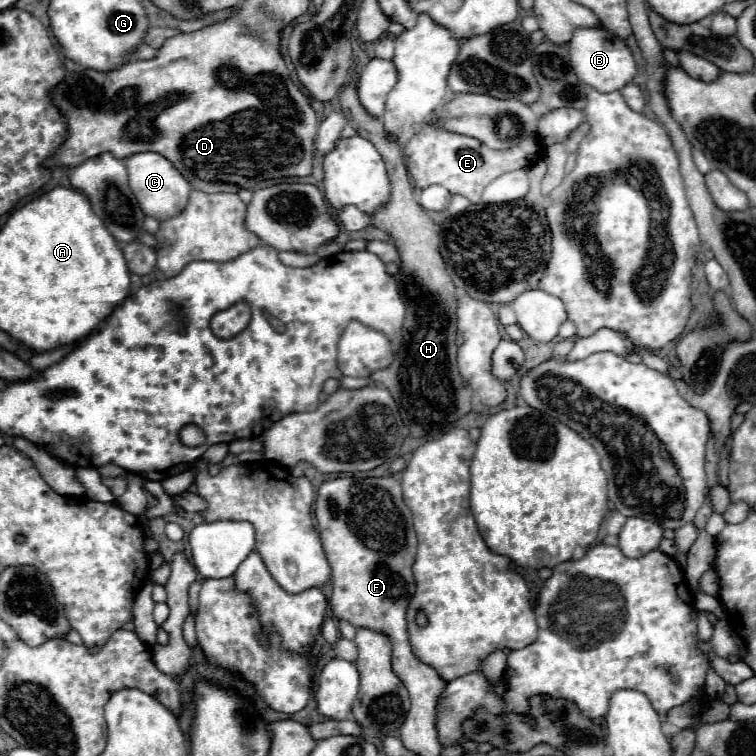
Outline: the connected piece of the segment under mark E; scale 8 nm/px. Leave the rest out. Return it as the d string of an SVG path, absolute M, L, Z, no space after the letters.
M435 121L423 125L423 129L403 147L407 157L407 171L417 189L425 189L429 185L443 185L453 195L463 195L471 203L481 201L483 189L495 181L499 175L527 167L543 157L543 143L535 137L517 143L511 149L489 149L473 137L459 135L437 127Z

